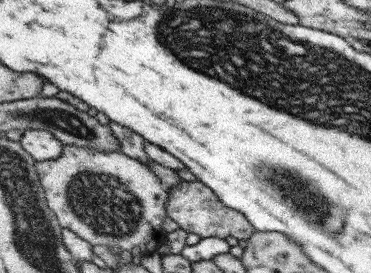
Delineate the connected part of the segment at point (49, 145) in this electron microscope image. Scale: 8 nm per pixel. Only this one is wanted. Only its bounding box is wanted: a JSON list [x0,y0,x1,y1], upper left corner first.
[20,128,64,161]

